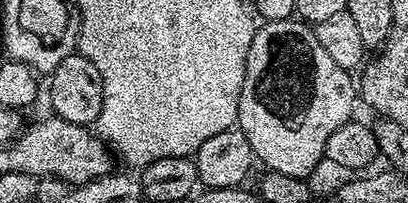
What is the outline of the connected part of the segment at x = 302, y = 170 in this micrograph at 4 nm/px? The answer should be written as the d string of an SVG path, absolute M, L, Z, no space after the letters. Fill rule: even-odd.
M296 17L284 19L283 21L270 19L262 22L260 26L254 30L251 49L247 49L247 65L243 73L243 83L239 89L236 126L243 133L243 137L247 137L247 142L249 142L253 150L253 158L260 166L262 163L262 168L274 171L275 173L287 173L287 177L299 177L300 179L309 177L309 174L311 174L320 163L323 163L325 159L327 137L329 137L331 133L335 133L335 129L339 129L339 125L350 122L350 120L354 118L353 99L355 103L354 76L350 74L350 72L343 70L343 68L324 51L323 45L319 45L319 37L317 36L316 30L314 30L310 24L302 23L301 20Z

